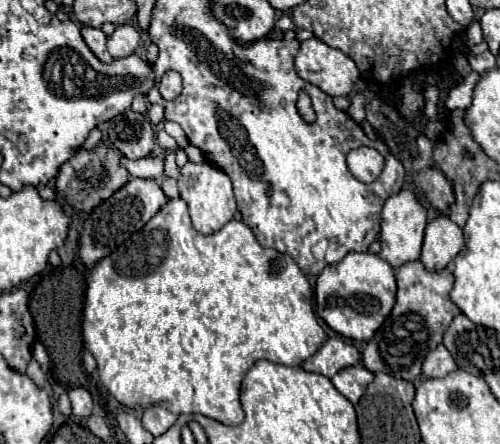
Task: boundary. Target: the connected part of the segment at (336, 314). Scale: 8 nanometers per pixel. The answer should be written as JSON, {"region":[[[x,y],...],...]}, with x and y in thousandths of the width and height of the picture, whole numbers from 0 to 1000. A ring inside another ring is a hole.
{"region":[[[698,570],[686,588],[654,597],[630,637],[634,709],[678,755],[706,768],[738,768],[790,687],[790,610],[746,570]]]}

